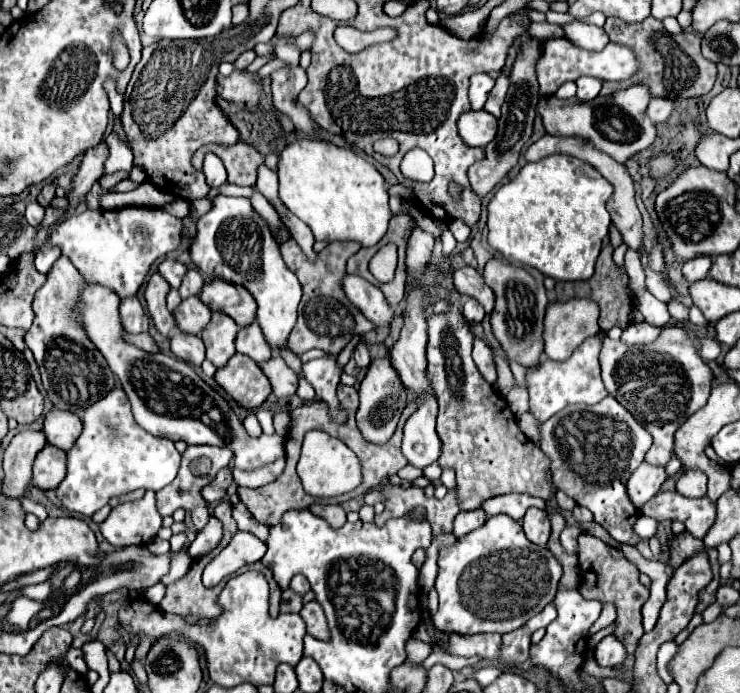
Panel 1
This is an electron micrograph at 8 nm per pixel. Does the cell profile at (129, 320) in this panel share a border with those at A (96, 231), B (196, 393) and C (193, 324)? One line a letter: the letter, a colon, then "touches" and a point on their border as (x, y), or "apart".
A: touches (128, 296)
B: touches (119, 317)
C: apart

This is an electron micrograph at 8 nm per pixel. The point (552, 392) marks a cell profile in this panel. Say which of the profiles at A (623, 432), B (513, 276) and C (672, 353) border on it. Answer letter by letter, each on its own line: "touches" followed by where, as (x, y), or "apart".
A: touches (574, 404)
B: touches (536, 364)
C: touches (599, 369)

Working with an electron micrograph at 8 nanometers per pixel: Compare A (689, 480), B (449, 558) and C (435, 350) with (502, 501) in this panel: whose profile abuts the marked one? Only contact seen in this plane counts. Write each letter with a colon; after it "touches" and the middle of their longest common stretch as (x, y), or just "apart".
A: apart
B: touches (506, 515)
C: touches (513, 492)

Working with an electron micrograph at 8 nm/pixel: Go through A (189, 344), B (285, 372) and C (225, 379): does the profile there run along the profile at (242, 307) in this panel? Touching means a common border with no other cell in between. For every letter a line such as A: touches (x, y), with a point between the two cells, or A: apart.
A: apart
B: apart
C: apart

